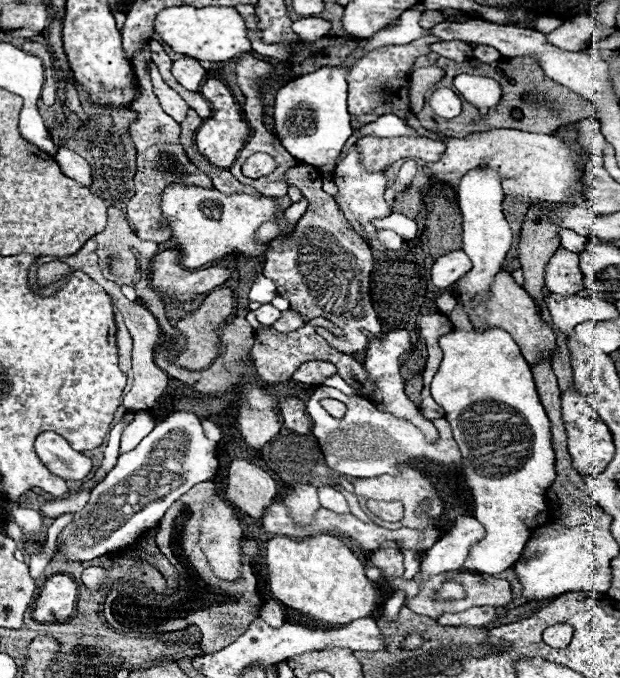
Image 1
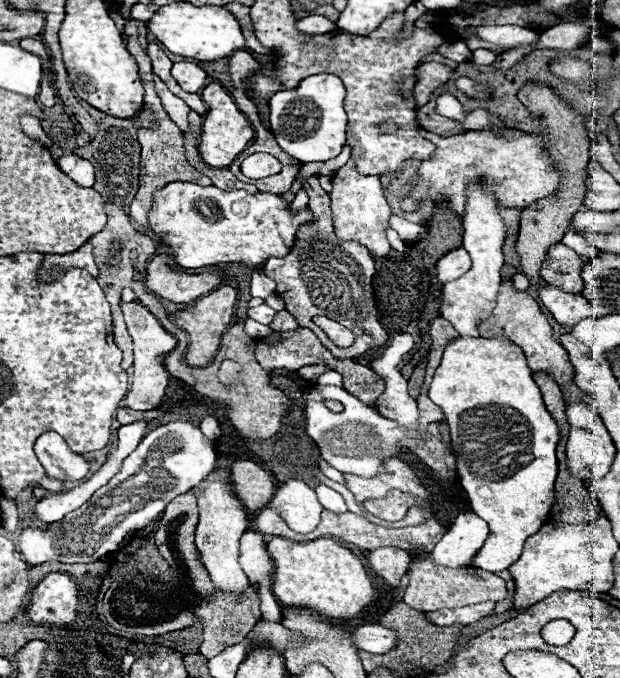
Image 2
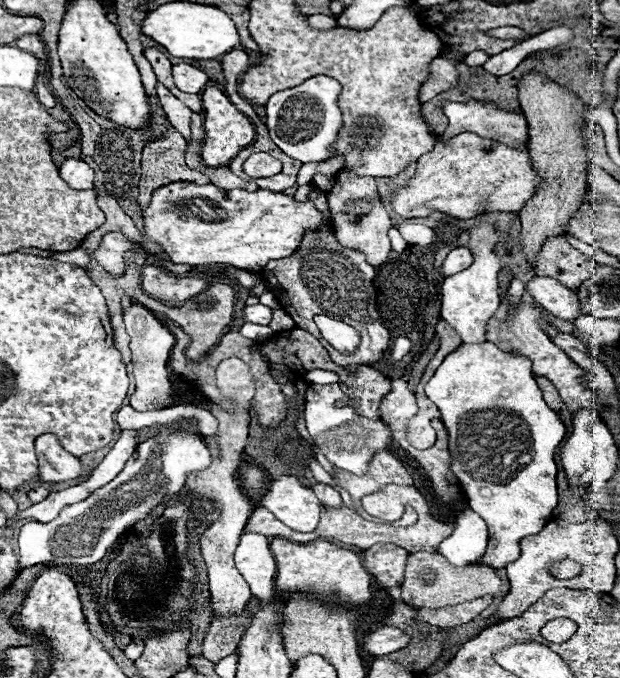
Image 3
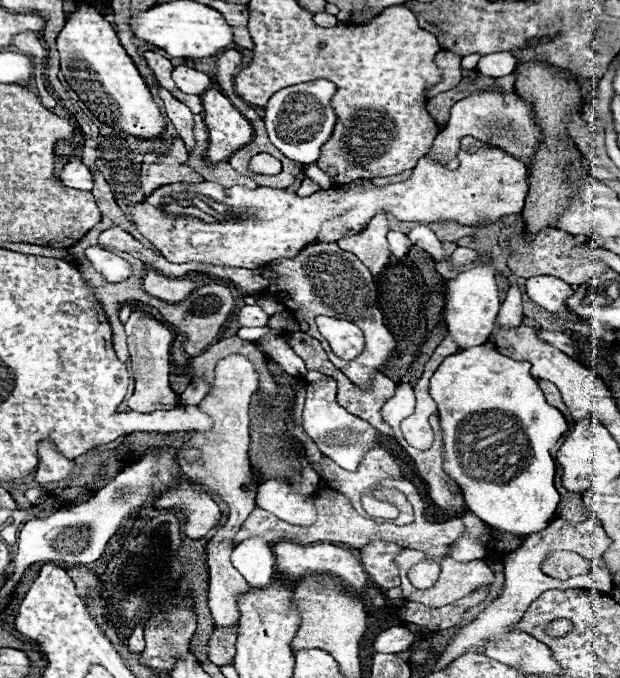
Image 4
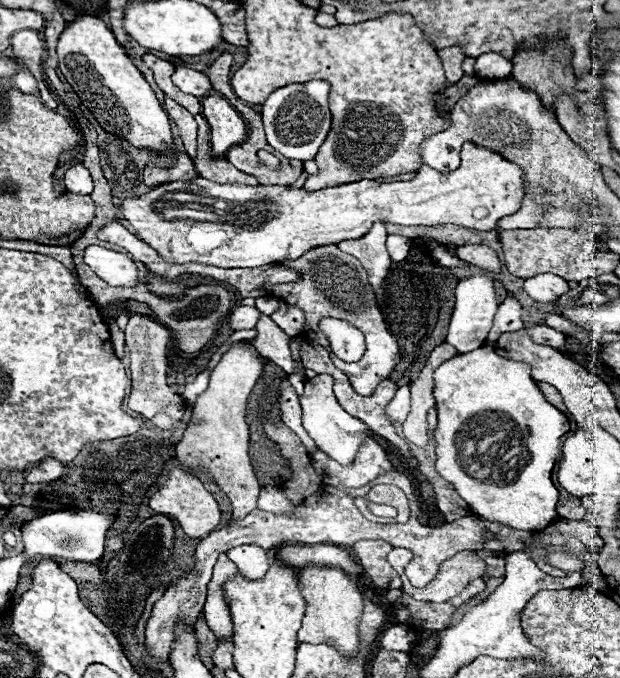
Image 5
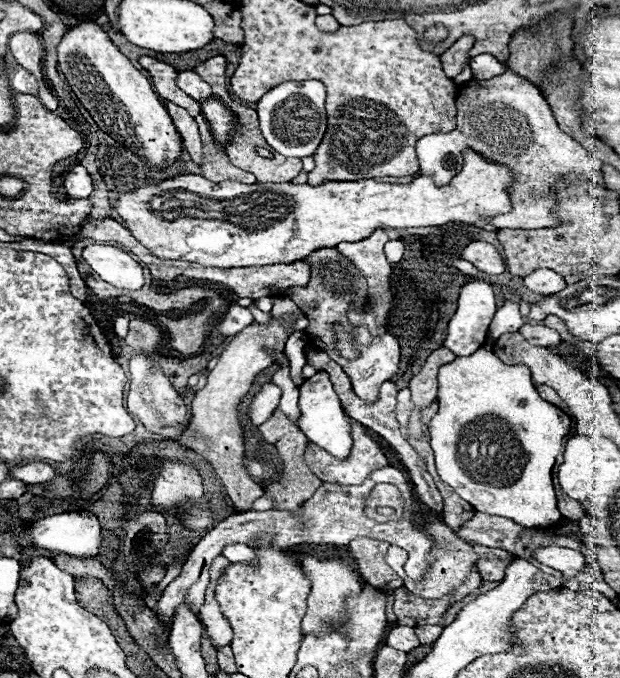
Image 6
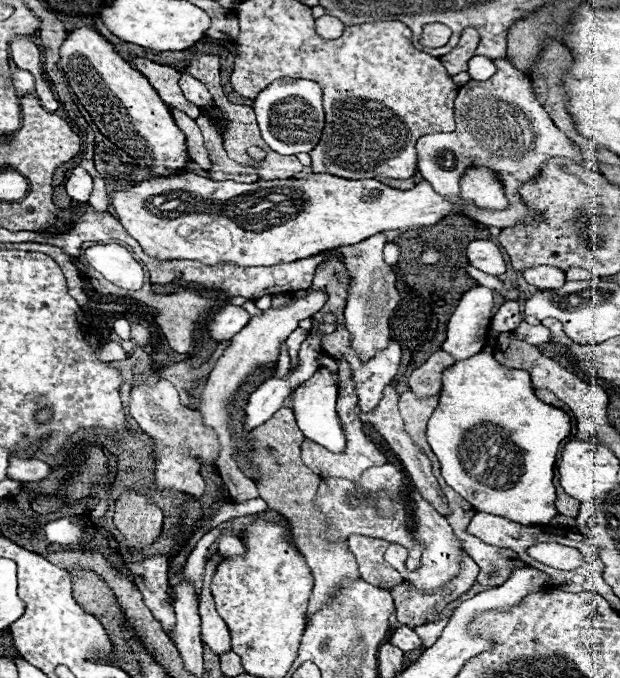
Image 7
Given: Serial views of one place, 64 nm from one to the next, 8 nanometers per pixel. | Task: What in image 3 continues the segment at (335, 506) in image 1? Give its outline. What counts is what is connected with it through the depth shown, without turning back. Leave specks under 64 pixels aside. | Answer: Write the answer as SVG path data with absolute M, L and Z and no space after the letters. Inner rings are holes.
M316 484L312 490L314 490L314 494L320 498L320 502L322 502L322 504L326 504L326 506L334 506L334 508L338 508L338 506L342 504L342 498L340 498L338 490L336 490L336 488L332 488L332 486Z

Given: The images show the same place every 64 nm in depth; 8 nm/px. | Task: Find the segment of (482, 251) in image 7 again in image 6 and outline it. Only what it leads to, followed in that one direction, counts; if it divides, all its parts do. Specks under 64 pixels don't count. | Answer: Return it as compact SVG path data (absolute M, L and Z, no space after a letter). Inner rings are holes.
M476 240L476 242L470 242L464 250L462 250L462 258L472 262L478 270L486 272L486 274L502 274L506 268L504 268L504 260L502 256L498 254L498 250L488 244L488 242L482 242L482 240Z

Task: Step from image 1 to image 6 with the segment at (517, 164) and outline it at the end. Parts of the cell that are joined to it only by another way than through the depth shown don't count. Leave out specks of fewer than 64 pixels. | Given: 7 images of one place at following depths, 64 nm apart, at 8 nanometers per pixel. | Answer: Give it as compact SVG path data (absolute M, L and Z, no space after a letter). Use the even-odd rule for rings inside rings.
M472 150L464 152L464 168L460 174L452 178L452 184L446 188L436 188L430 176L418 176L412 184L382 184L376 180L358 180L358 182L322 182L318 186L310 184L292 184L292 182L256 182L256 184L240 184L240 182L210 182L198 174L178 174L170 180L162 180L158 184L146 184L128 194L118 196L114 208L118 216L124 220L126 228L132 236L146 246L154 256L162 260L186 260L198 262L204 266L220 266L220 268L244 268L244 266L268 266L268 264L292 264L310 256L320 248L336 248L340 242L358 242L370 236L378 228L420 228L420 226L442 226L448 222L464 222L482 230L496 232L496 228L484 222L490 216L510 212L508 188L512 182L512 172L506 166L486 162ZM166 190L188 190L196 192L202 198L210 200L240 200L240 224L232 224L228 220L204 220L182 216L178 220L164 220L150 208L150 200L154 196L162 196Z

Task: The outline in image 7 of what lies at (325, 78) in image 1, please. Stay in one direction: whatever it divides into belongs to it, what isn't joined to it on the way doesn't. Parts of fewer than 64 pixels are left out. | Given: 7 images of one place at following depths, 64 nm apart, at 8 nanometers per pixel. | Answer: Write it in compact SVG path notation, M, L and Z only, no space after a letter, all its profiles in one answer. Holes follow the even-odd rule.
M280 78L268 84L254 98L254 112L256 112L256 120L264 142L278 154L294 156L300 152L310 152L322 136L322 128L324 128L322 90L312 80Z

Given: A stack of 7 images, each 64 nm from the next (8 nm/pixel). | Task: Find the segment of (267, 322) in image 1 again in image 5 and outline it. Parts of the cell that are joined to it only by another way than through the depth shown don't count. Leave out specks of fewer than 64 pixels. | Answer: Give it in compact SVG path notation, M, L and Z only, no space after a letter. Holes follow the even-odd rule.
M238 306L232 310L230 318L228 318L228 326L236 332L236 330L248 330L254 328L256 322L260 318L260 312L254 306Z

